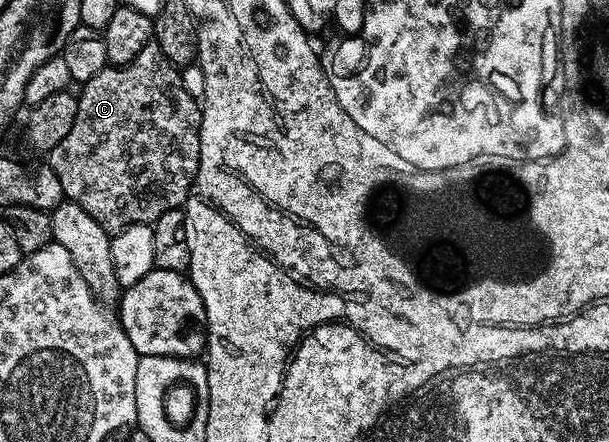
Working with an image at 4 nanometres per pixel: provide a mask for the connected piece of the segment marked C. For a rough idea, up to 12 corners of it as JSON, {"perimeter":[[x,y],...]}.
{"perimeter":[[153,43],[48,154],[108,231],[182,209],[202,111]]}

